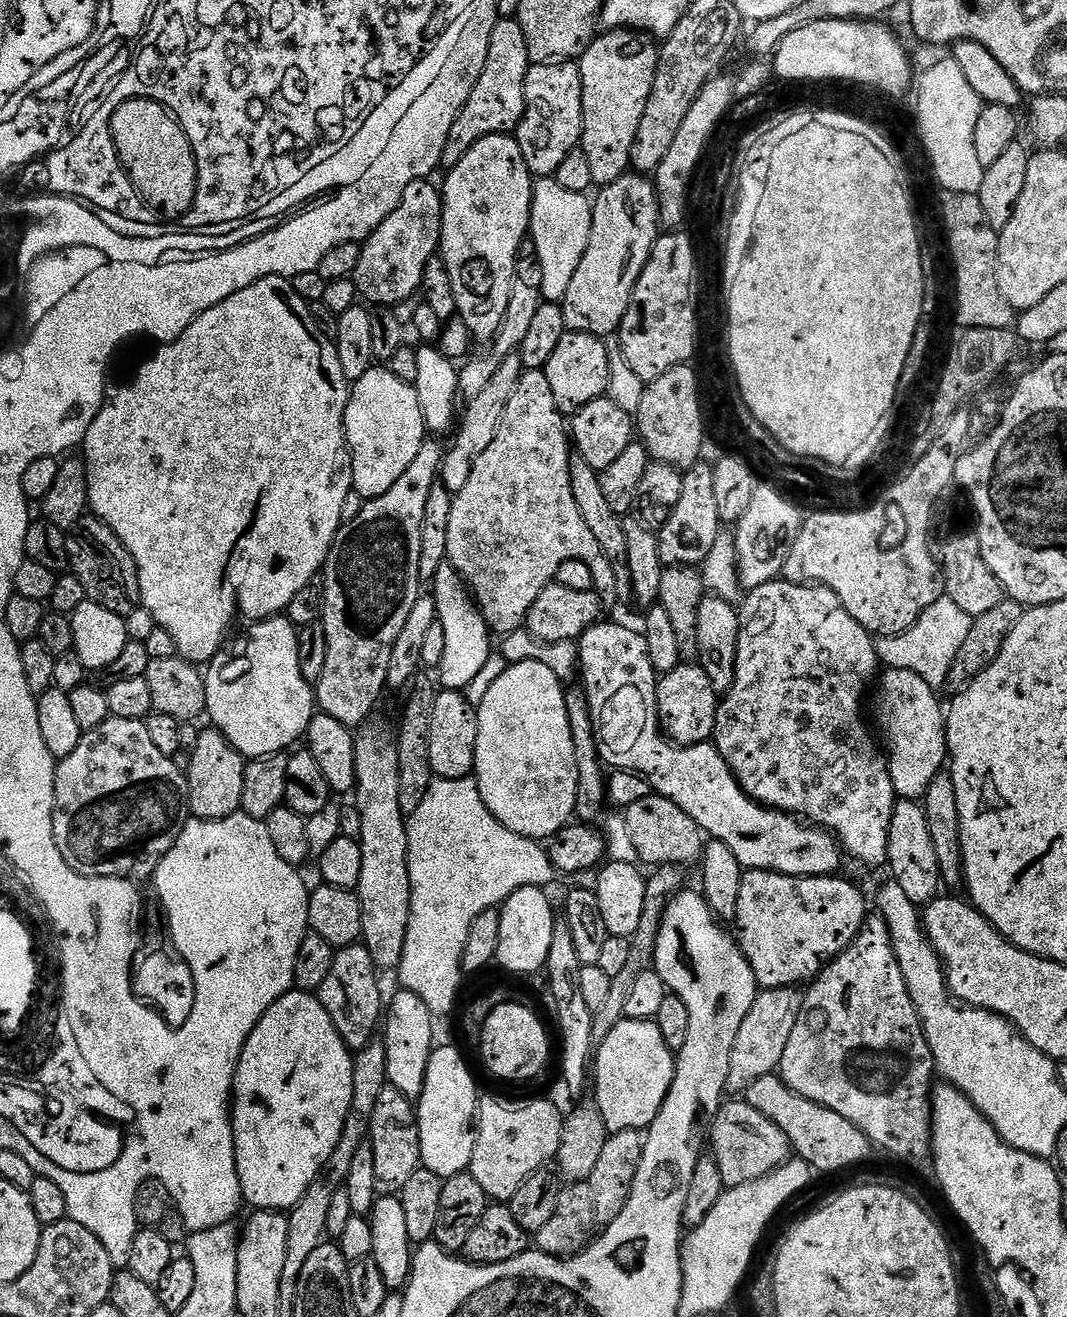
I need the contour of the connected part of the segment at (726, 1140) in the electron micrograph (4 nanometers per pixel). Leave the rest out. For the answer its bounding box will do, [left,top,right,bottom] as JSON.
[710,1098,790,1184]

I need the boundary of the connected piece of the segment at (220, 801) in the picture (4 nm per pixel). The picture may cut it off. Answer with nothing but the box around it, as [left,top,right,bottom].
[186,726,245,820]

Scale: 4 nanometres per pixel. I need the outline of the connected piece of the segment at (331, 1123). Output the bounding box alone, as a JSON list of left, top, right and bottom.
[230,990,355,1213]

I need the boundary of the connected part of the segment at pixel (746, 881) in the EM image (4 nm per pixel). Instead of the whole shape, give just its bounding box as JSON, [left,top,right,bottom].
[734,870,870,988]

